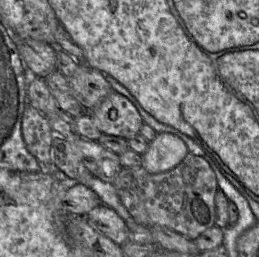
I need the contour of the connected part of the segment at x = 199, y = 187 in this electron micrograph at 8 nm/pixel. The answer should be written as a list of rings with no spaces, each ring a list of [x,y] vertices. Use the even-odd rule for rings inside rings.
[[[190,152],[173,169],[152,174],[141,167],[123,167],[112,183],[135,220],[146,226],[163,226],[191,240],[216,224],[215,195],[217,178],[208,161]]]

